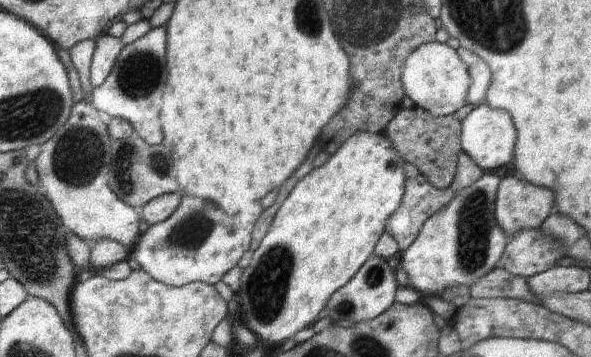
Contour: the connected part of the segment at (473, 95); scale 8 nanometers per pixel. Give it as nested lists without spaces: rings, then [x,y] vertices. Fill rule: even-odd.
[[[460,47],[456,49],[456,52],[467,66],[472,81],[468,89],[466,105],[473,103],[473,105],[478,106],[484,101],[487,88],[491,81],[490,67],[483,59],[467,48]]]

